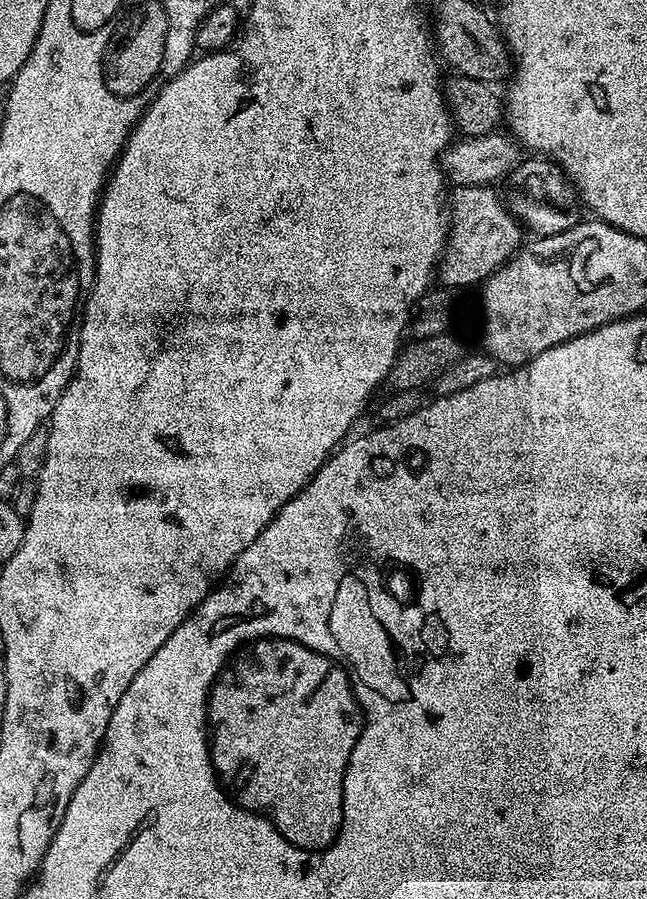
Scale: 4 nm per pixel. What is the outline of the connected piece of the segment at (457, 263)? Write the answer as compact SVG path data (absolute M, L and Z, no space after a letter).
M461 184L451 189L448 241L438 265L438 280L444 283L441 285L445 289L483 285L488 277L521 251L522 225L496 190L483 184Z

